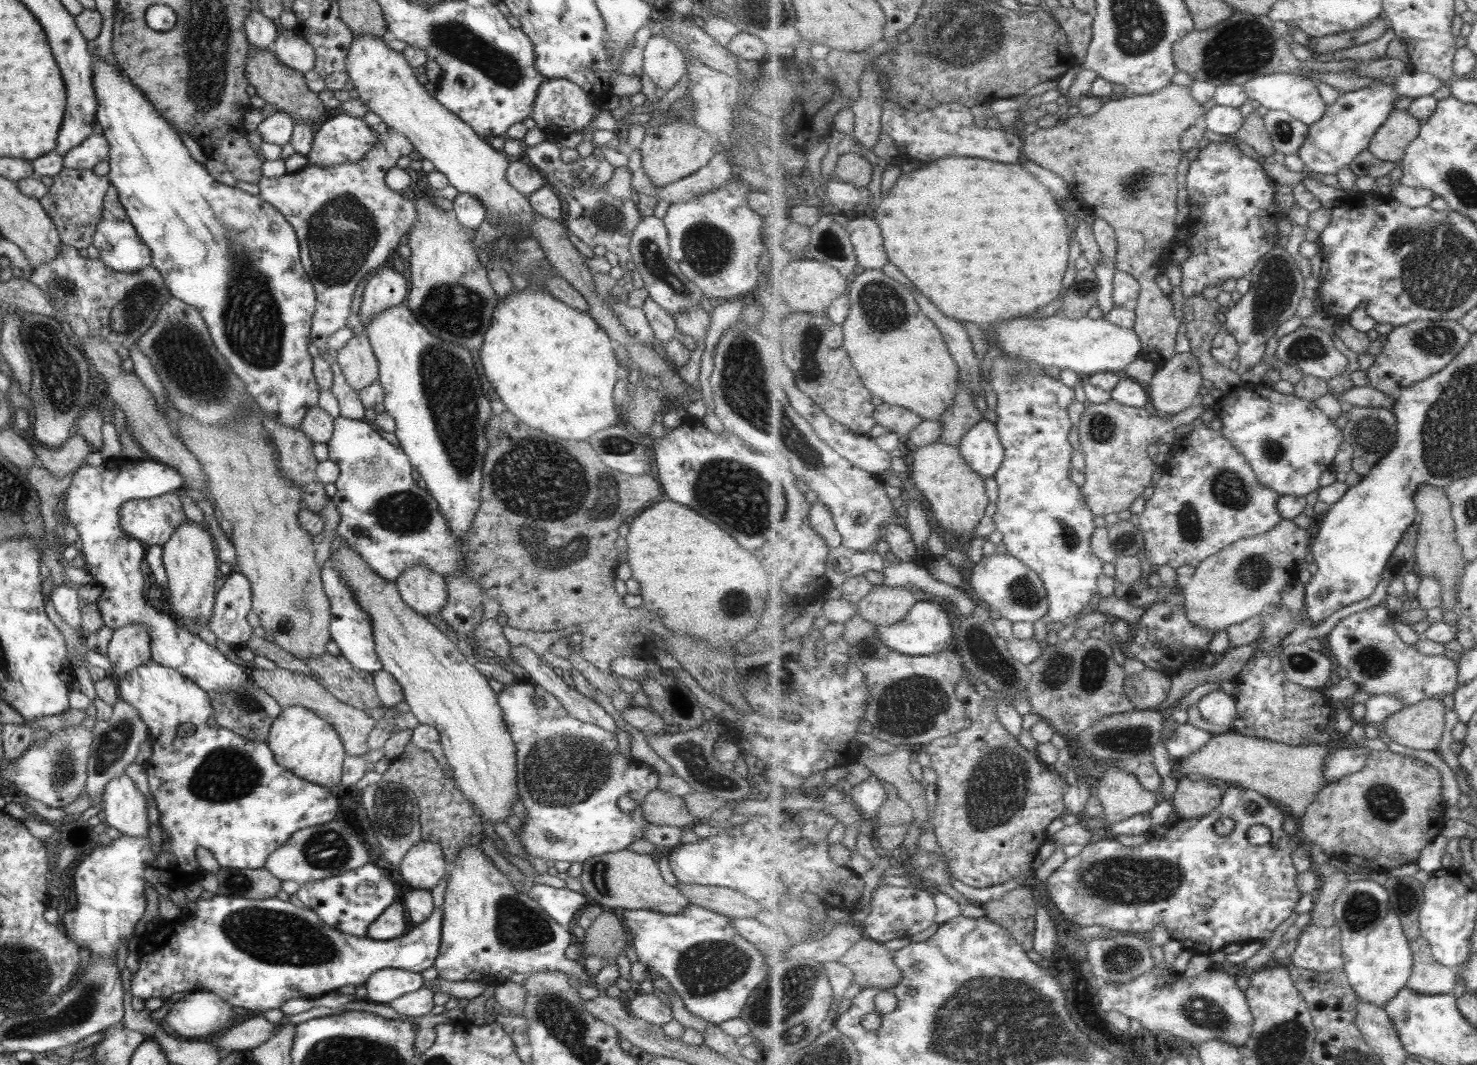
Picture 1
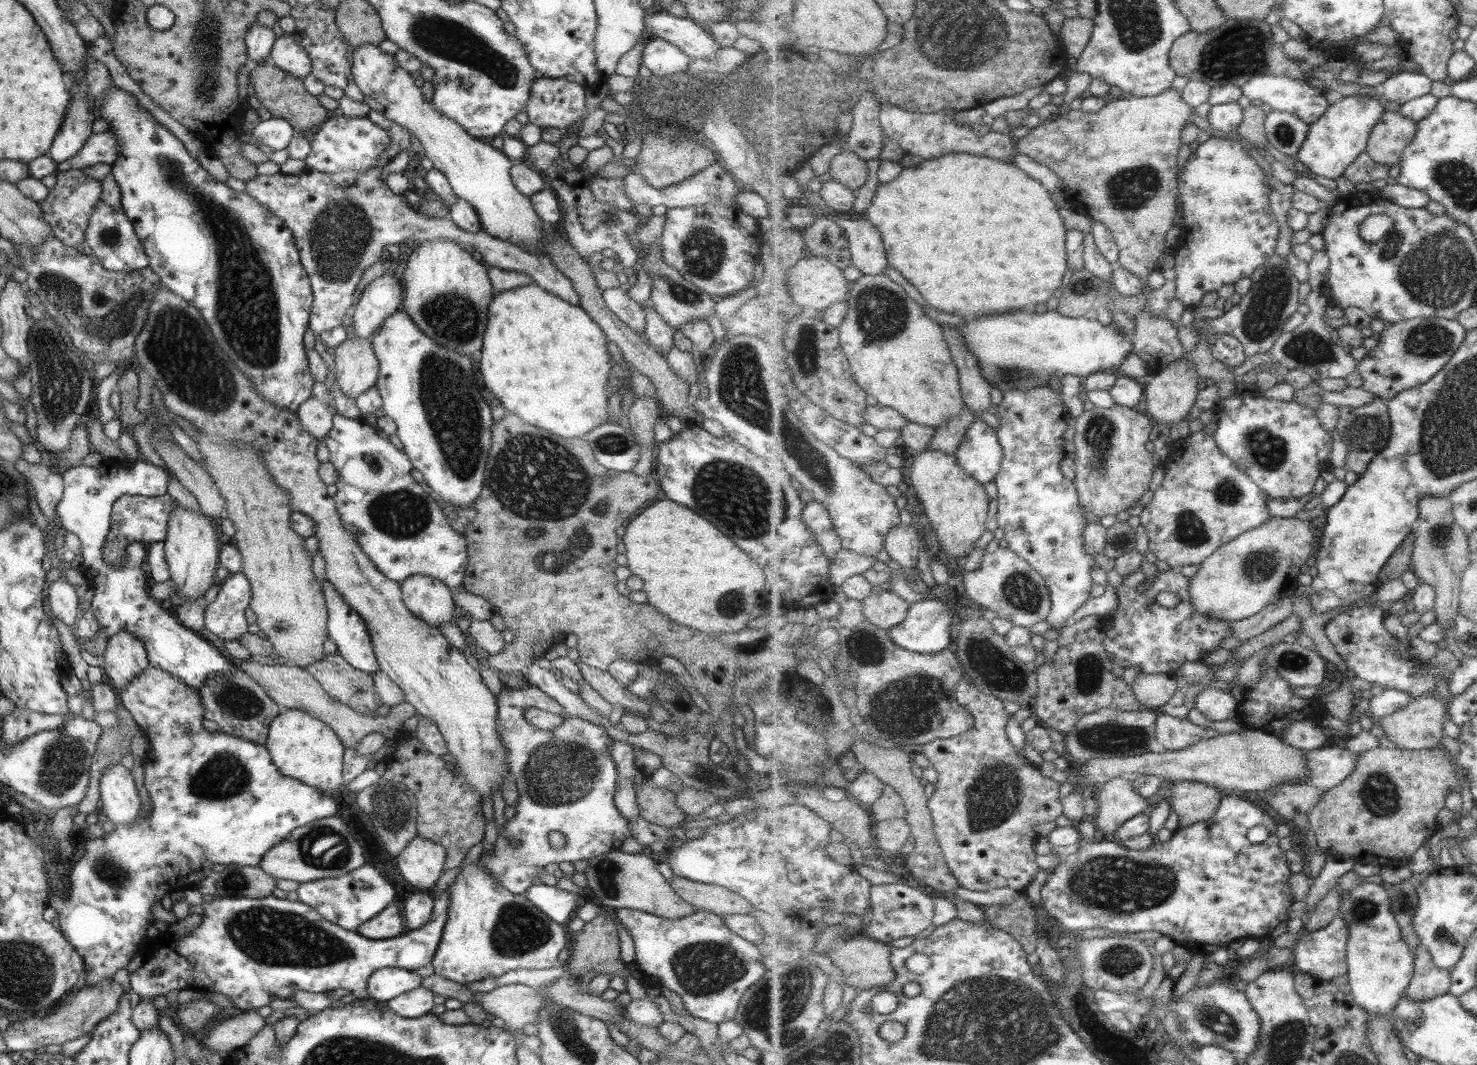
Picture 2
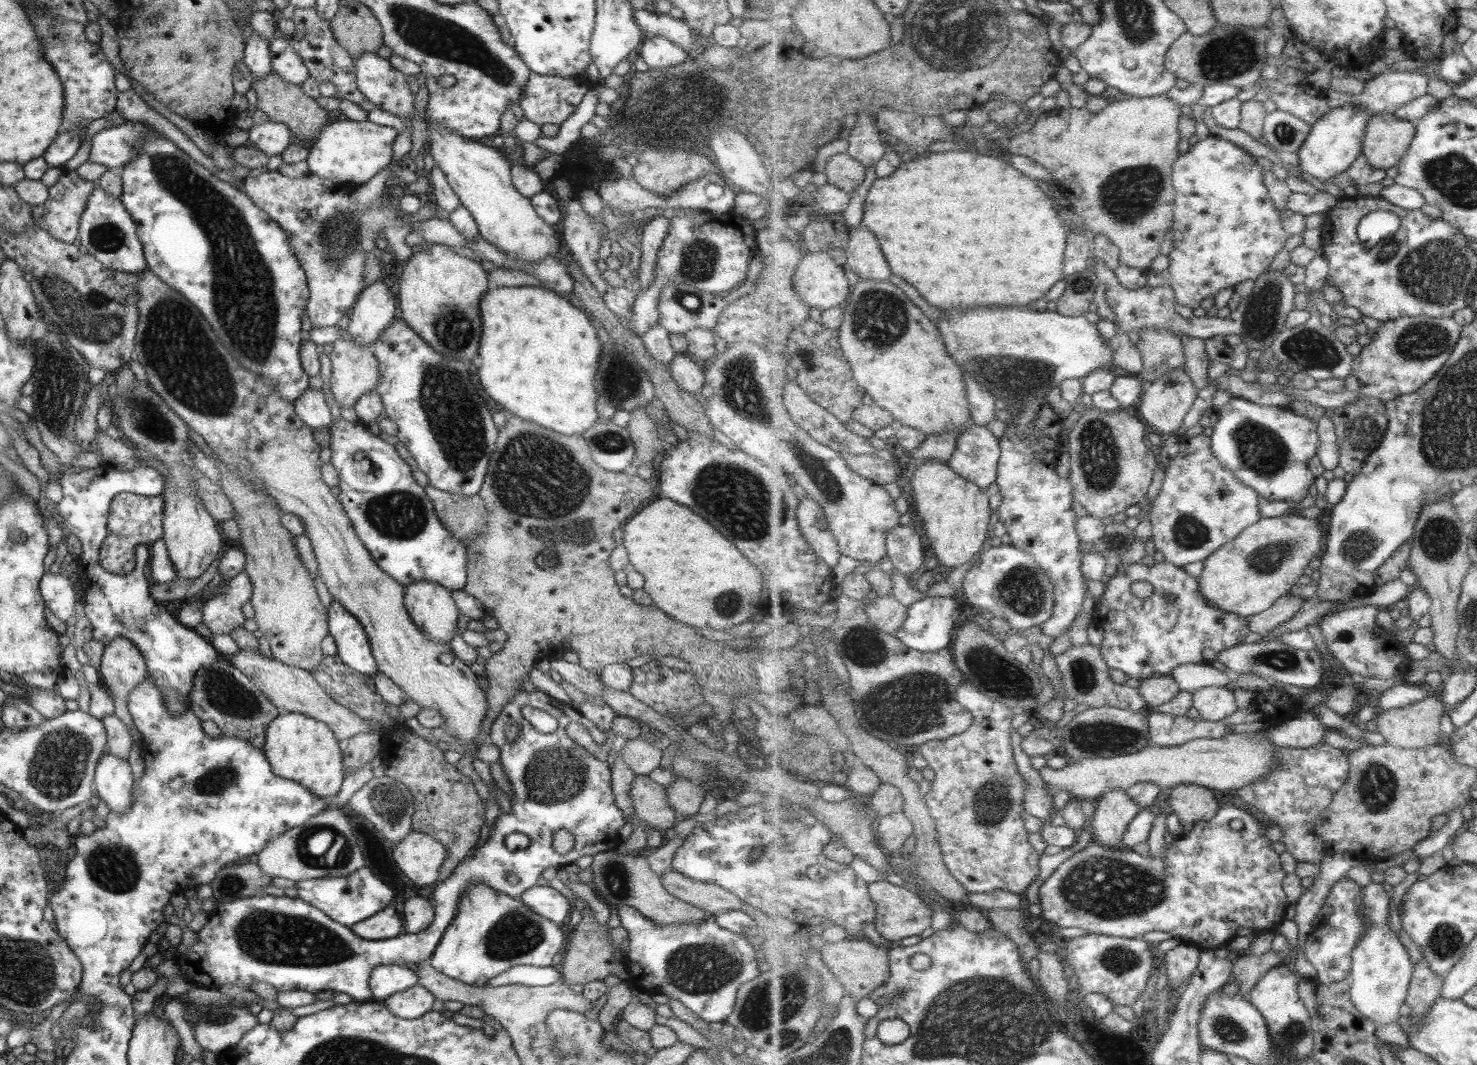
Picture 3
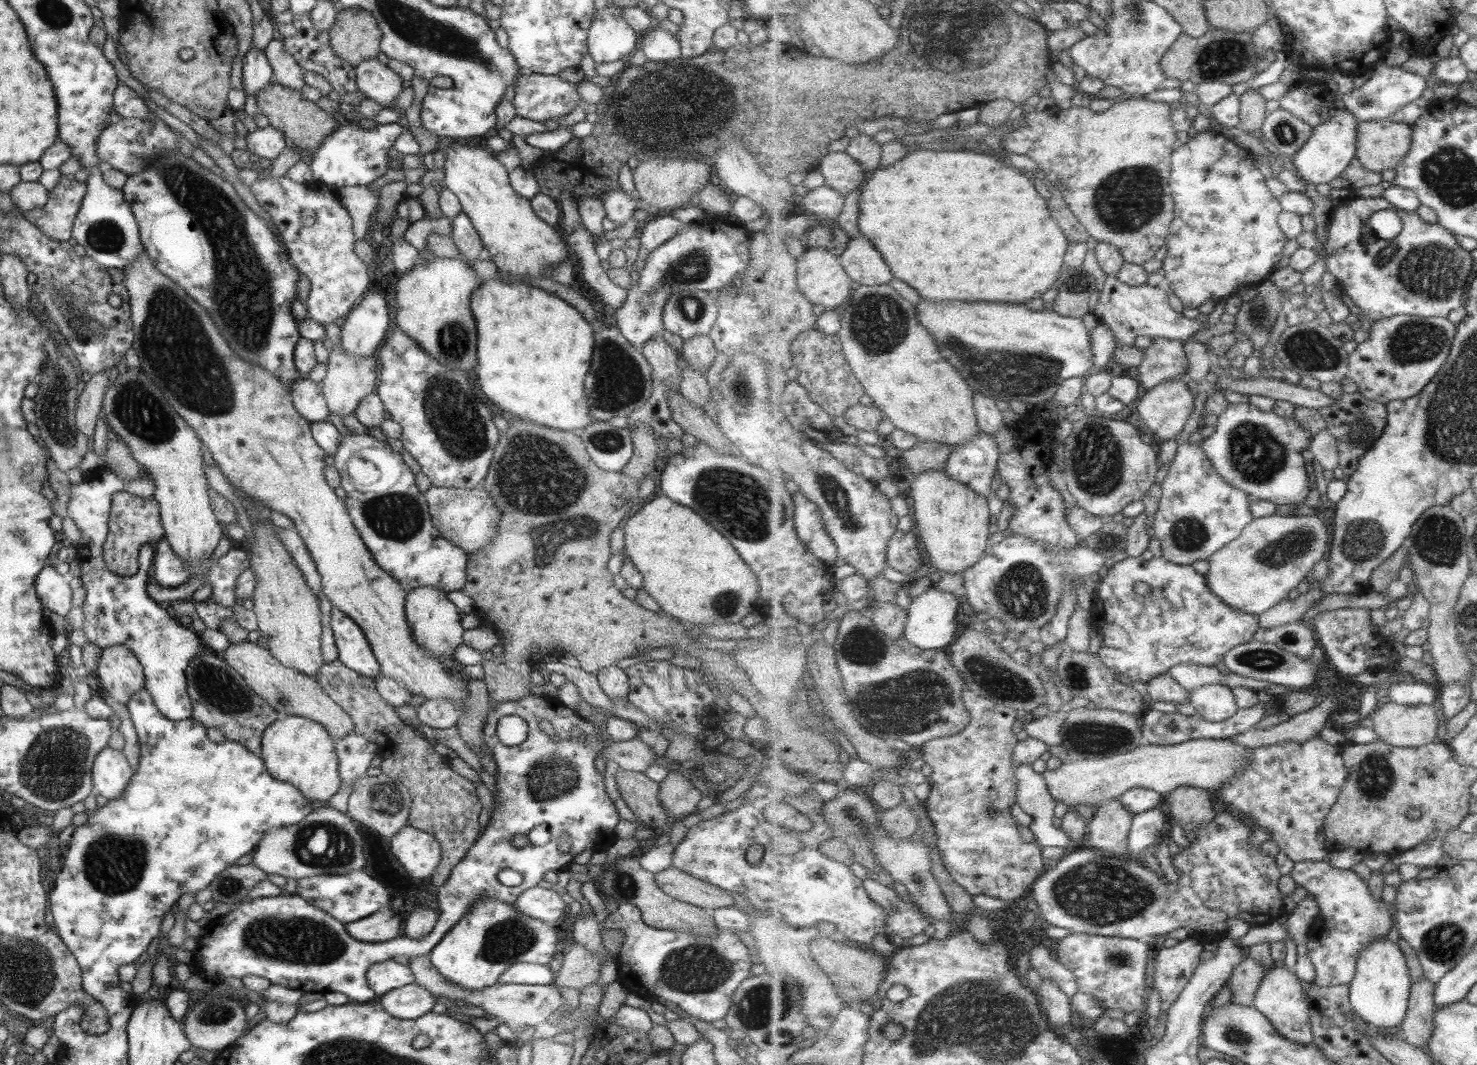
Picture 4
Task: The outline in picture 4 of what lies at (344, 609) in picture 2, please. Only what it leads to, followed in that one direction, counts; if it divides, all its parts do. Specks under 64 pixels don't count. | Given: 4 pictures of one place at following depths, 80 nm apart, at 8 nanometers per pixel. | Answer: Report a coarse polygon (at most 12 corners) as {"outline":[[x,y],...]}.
{"outline":[[331,608],[337,661],[366,677],[380,666],[363,632]]}

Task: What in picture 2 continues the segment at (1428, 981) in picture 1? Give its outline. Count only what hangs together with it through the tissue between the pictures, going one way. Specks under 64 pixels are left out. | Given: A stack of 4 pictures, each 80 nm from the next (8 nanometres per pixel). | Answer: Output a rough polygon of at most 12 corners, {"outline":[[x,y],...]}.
{"outline":[[1424,945],[1413,953],[1409,999],[1448,994],[1450,970],[1439,968]]}

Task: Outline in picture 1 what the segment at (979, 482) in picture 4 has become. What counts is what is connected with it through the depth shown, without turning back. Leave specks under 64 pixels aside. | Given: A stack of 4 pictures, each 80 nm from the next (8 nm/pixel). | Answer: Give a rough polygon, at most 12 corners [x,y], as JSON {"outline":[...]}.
{"outline":[[986,419],[965,434],[959,449],[984,478],[1006,457],[996,423]]}

